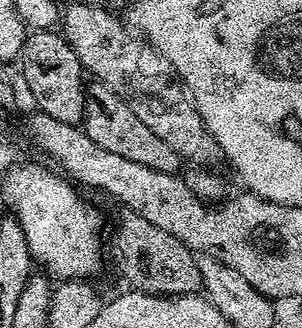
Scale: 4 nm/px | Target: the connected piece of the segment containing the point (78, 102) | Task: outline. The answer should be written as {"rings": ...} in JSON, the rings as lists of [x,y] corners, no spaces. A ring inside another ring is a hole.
{"rings":[[[35,30],[26,37],[19,59],[21,74],[29,85],[36,109],[63,124],[81,126],[85,120],[86,71],[81,69],[79,56],[71,48],[65,35],[52,30]]]}

